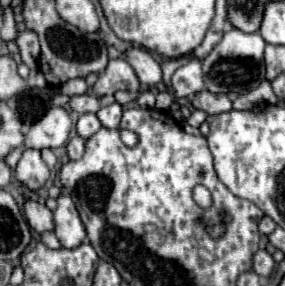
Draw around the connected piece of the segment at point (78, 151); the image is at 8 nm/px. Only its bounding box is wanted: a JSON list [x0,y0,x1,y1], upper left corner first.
[66,136,84,160]

